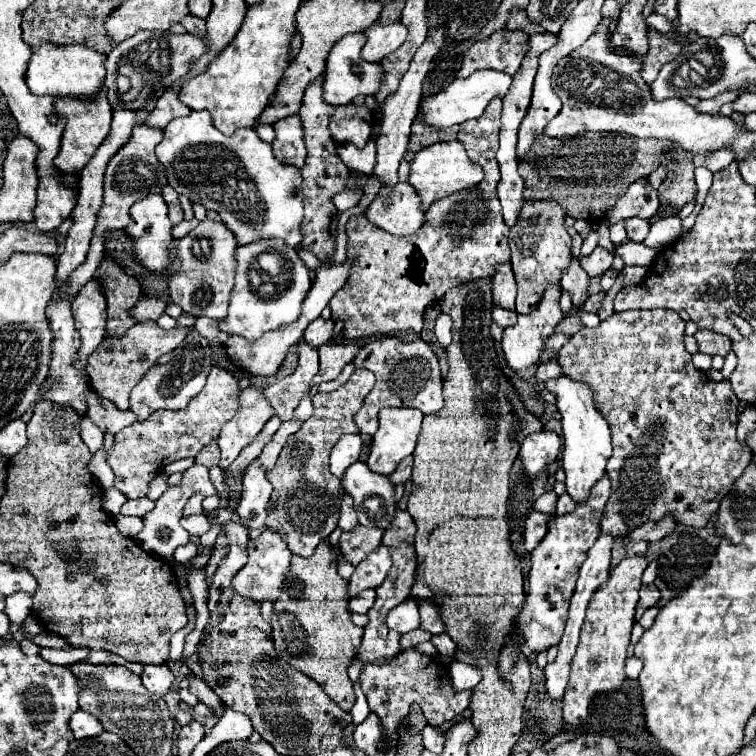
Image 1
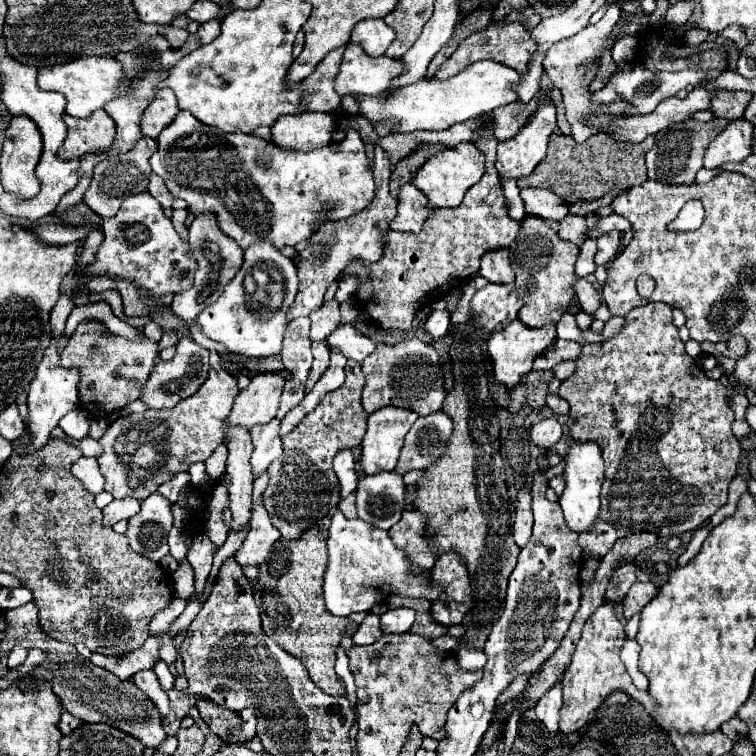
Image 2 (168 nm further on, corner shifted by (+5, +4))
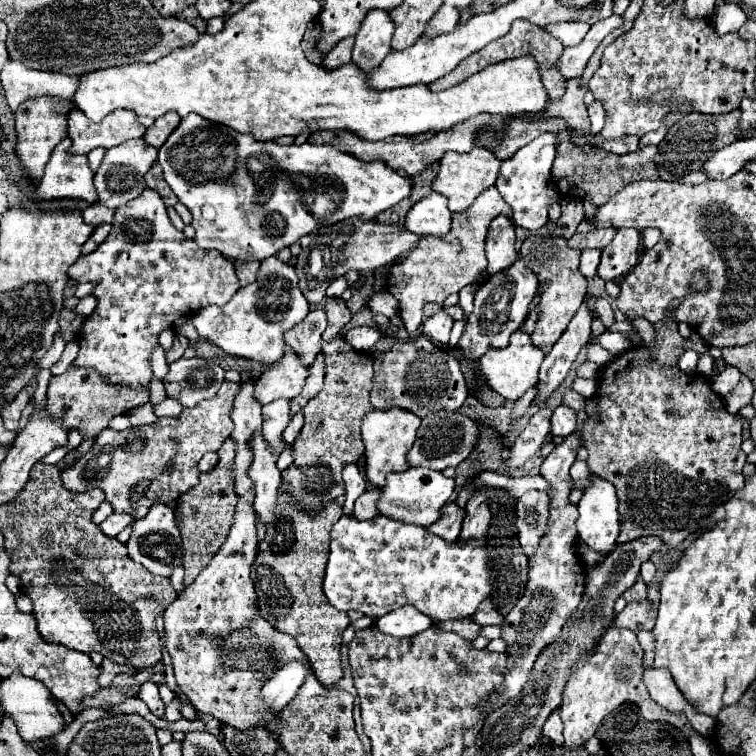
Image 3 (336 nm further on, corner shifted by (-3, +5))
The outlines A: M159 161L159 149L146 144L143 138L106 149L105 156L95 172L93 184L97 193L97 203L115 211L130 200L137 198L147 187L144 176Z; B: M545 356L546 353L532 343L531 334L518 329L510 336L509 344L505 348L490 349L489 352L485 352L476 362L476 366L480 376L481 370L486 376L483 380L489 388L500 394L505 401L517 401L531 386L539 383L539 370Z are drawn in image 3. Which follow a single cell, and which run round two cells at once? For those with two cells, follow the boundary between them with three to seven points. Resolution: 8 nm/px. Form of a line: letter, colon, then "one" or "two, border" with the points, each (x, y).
A: one
B: one

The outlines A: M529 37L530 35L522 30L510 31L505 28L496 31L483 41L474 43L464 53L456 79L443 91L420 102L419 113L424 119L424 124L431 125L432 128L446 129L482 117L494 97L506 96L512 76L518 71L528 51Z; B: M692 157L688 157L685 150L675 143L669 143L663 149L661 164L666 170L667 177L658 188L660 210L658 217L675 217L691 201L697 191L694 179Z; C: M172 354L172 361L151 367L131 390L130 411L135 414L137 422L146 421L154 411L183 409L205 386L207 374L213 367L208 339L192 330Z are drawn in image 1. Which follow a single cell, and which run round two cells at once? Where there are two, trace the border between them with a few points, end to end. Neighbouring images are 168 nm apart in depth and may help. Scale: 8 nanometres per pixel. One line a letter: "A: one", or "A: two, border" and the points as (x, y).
A: two, border (511, 76), (501, 70), (485, 68), (476, 70), (466, 77), (456, 78)
B: one
C: one

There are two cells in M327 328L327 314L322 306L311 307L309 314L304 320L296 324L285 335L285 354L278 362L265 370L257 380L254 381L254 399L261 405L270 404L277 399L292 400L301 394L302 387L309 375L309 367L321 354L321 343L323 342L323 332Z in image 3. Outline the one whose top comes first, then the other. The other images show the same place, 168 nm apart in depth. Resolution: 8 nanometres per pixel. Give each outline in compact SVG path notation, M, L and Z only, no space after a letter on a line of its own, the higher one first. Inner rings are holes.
M322 306L311 307L304 320L285 335L285 342L306 367L312 366L321 354L323 332L327 328L327 314Z
M286 345L284 356L254 381L254 399L261 405L277 399L292 400L301 394L308 375L309 367Z

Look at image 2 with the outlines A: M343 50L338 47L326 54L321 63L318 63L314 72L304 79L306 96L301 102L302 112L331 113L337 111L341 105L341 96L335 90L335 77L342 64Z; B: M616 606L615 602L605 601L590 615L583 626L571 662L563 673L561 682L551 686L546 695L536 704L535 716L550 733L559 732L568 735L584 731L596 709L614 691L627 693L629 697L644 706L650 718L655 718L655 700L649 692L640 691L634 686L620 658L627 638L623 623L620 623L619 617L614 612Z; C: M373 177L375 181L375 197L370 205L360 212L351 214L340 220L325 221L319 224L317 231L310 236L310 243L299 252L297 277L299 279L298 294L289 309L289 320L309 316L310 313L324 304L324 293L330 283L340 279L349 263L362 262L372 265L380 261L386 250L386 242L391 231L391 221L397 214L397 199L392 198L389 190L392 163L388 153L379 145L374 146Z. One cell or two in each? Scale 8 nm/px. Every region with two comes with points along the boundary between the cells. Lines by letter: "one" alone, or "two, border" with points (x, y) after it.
A: one
B: two, border (561, 682), (562, 702), (558, 711), (559, 731)
C: one

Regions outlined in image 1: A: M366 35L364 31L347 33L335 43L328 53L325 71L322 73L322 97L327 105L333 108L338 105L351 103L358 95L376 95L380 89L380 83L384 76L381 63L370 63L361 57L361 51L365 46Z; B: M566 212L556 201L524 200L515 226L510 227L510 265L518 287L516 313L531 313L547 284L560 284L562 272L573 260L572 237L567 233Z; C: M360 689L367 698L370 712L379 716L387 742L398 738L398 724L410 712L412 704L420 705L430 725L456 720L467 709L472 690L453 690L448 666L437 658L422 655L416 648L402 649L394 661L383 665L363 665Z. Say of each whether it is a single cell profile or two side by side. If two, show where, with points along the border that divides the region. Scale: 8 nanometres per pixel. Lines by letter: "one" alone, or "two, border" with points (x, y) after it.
A: one
B: one
C: one

